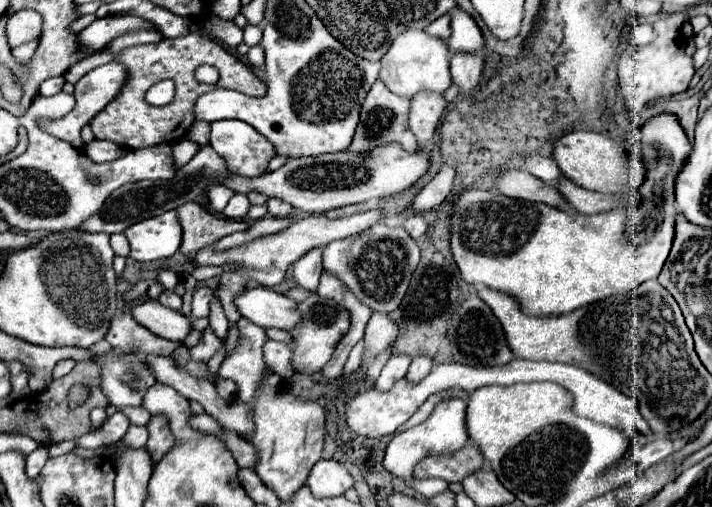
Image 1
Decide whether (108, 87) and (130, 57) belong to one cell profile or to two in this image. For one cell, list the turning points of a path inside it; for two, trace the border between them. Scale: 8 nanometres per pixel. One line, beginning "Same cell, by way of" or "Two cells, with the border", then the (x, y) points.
Two cells, with the border (90, 124), (90, 121), (108, 103), (111, 103), (114, 97), (118, 96), (122, 85), (126, 82), (126, 68), (115, 60)

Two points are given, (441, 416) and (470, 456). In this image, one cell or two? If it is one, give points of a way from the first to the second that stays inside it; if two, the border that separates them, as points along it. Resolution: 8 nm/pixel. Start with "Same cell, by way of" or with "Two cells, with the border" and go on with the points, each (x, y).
Two cells, with the border (413, 478), (413, 470), (415, 470), (415, 466), (422, 459), (429, 456), (455, 454), (455, 452), (458, 452), (462, 447), (470, 443)

